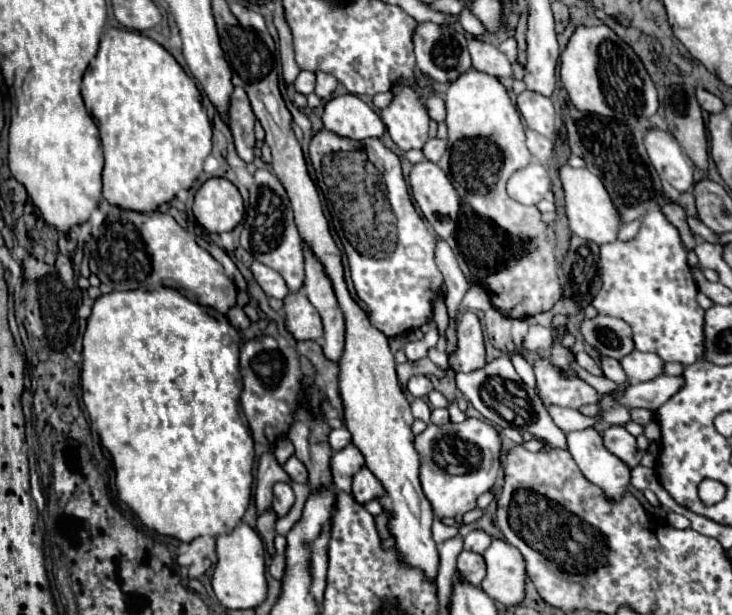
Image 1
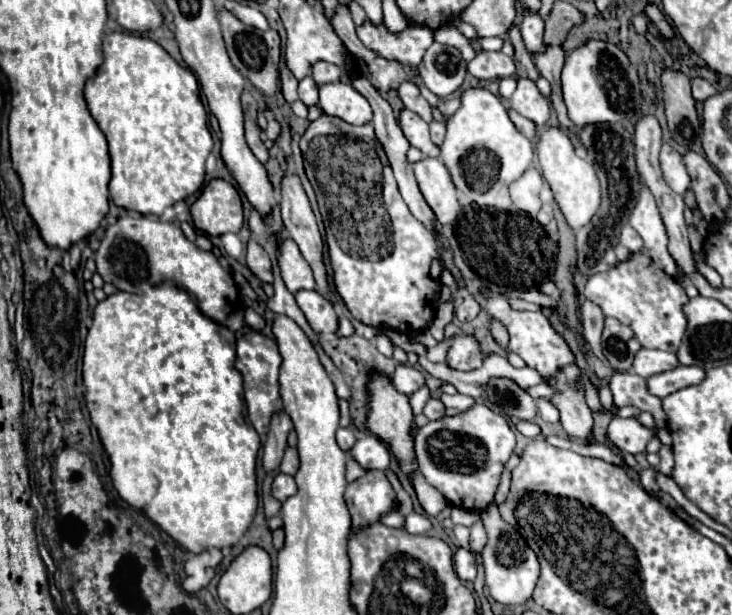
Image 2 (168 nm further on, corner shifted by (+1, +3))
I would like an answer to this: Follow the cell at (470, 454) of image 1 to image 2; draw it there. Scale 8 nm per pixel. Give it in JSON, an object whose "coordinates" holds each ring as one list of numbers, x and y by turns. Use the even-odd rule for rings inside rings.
{"coordinates":[[485,404,449,418,429,422,415,434,415,452,419,472,425,480,437,488,451,506,481,512,493,502,505,462,511,458,515,448,515,434,511,432,503,414,493,412]]}

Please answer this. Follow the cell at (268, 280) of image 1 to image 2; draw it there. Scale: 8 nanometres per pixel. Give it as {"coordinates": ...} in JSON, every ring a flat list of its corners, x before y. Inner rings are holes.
{"coordinates":[[249,240,247,244,247,266,261,282,273,284,273,262,267,252,253,240]]}

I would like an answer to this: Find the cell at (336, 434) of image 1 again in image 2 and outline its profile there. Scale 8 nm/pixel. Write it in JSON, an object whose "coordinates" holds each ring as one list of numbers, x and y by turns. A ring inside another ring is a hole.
{"coordinates":[[339,428,337,430,337,444,341,450,347,452,355,442,357,442,357,434,353,432,353,428]]}

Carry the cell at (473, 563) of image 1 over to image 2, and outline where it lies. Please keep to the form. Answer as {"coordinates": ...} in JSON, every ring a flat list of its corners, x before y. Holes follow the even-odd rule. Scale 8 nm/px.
{"coordinates":[[457,548,455,556,453,556,453,564,455,564,455,572,461,580,469,580,469,582,475,580,477,562,475,562,475,556,467,548]]}

